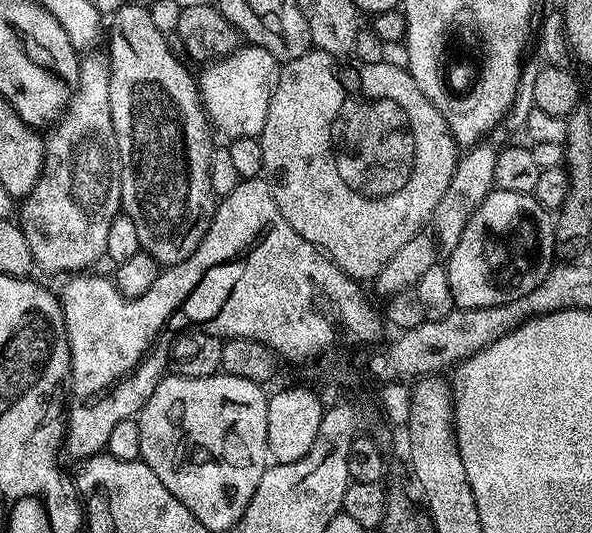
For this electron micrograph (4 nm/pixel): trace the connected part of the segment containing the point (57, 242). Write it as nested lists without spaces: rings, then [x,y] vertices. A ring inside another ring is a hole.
[[[92,56],[80,58],[80,80],[74,87],[72,100],[62,121],[51,131],[52,135],[47,135],[44,143],[44,172],[36,187],[18,206],[18,225],[26,236],[26,244],[30,244],[33,263],[48,274],[72,276],[95,267],[92,265],[108,253],[106,239],[110,236],[110,224],[114,224],[121,213],[120,153],[110,116],[110,66],[103,57],[88,57]]]

